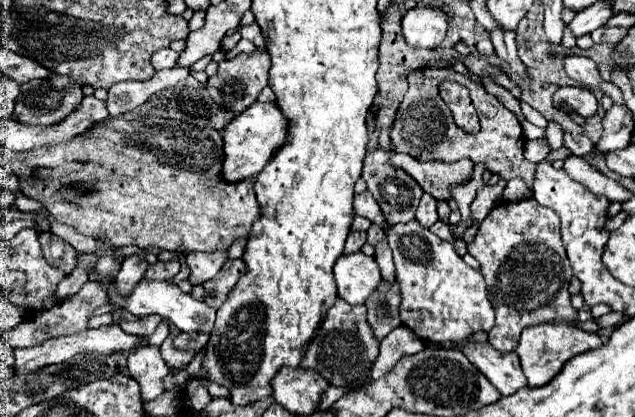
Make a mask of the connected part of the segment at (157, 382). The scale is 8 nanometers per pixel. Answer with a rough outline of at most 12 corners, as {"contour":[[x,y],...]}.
{"contour":[[141,345],[127,357],[143,401],[165,391],[169,373],[157,345]]}

